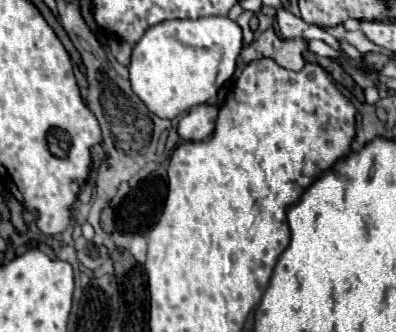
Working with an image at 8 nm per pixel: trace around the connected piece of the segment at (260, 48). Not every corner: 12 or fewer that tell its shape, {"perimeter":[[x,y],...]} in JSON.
{"perimeter":[[274,29],[242,49],[242,63],[274,59],[290,71],[305,65],[306,41],[278,39]]}

